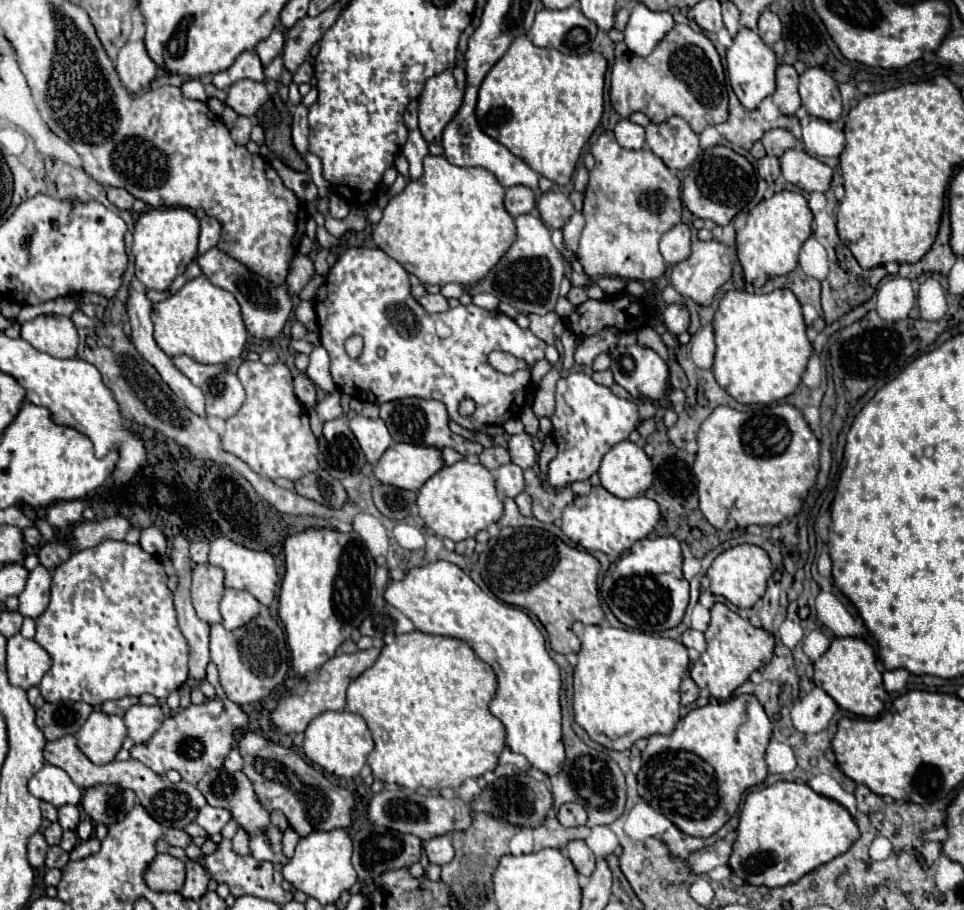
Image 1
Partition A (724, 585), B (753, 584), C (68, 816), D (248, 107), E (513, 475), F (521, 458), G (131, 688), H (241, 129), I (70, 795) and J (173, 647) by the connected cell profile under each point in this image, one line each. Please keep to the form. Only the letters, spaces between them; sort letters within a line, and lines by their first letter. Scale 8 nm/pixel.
A B
C
D
E
F
G J
H
I

